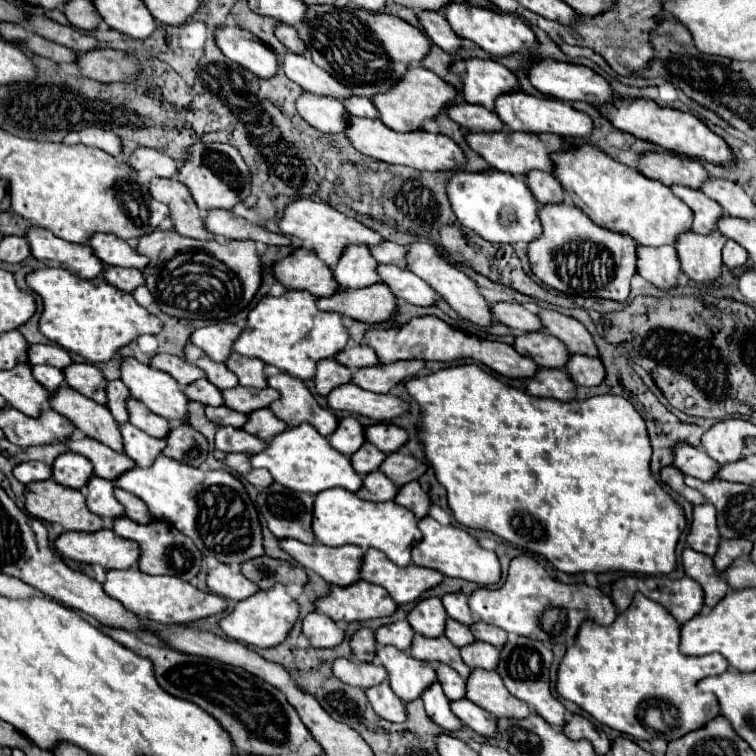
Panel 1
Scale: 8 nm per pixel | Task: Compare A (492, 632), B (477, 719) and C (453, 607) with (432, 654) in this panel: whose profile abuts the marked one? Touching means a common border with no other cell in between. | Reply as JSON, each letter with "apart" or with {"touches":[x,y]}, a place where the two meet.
{"A":"apart","B":"apart","C":"apart"}

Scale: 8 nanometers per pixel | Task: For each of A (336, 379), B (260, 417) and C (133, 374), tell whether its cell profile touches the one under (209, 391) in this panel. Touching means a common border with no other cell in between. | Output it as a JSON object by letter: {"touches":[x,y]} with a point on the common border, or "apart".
{"A":"apart","B":"apart","C":{"touches":[186,395]}}

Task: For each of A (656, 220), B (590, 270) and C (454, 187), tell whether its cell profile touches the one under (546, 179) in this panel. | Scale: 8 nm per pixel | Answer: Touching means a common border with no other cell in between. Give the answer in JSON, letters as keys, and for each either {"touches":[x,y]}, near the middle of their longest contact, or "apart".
{"A":{"touches":[560,185]},"B":{"touches":[553,202]},"C":{"touches":[530,191]}}

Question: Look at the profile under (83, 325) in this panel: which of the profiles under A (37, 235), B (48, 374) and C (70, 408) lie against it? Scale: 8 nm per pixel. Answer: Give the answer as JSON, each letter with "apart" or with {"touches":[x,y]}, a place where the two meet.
{"A":{"touches":[74,273]},"B":"apart","C":"apart"}

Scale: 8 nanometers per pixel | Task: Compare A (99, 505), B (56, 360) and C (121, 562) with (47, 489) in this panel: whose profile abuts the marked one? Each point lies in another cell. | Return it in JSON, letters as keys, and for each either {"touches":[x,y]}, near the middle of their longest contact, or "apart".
{"A":{"touches":[91,510]},"B":"apart","C":{"touches":[84,531]}}

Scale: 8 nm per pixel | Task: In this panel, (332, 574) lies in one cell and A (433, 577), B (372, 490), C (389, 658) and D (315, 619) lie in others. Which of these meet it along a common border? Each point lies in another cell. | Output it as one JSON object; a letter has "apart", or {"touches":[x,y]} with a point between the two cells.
{"A":{"touches":[361,564]},"B":"apart","C":"apart","D":"apart"}

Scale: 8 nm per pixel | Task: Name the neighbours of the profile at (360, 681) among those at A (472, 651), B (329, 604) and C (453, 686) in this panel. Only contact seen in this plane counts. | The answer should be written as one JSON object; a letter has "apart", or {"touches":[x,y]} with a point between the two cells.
{"A":"apart","B":"apart","C":"apart"}

